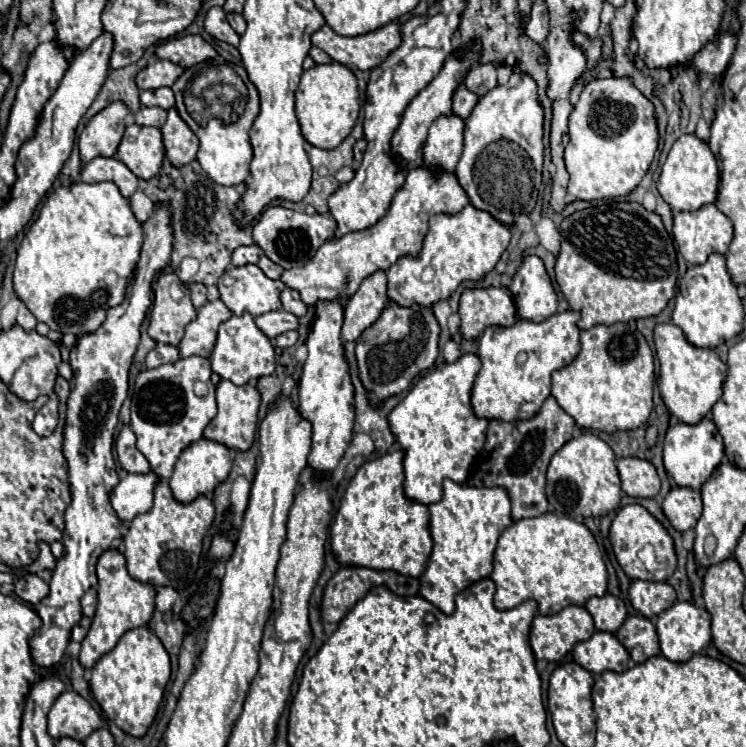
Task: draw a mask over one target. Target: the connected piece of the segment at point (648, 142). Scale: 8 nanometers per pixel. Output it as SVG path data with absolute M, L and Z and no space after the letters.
M630 78L592 80L584 86L568 122L570 142L564 150L570 174L568 194L592 202L630 194L650 168L658 148L654 106L632 86Z

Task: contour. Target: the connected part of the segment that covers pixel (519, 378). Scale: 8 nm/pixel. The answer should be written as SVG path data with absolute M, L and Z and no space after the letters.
M566 310L544 322L518 318L514 326L490 326L478 340L482 368L472 388L472 412L488 420L530 420L550 396L550 376L554 370L568 366L580 352L580 312Z

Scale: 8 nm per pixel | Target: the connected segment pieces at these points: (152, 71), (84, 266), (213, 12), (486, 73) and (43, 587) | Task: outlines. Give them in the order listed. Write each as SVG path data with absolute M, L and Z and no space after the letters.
M158 60L154 64L148 64L136 76L136 84L142 90L154 90L154 88L162 88L162 86L172 86L182 72L184 72L184 68L180 68L178 64L172 64L168 60Z
M78 182L60 186L46 198L38 218L24 234L14 266L14 292L36 320L48 324L50 330L74 336L96 332L104 322L108 308L118 306L124 300L128 278L132 278L138 262L142 238L142 226L136 222L130 202L120 194L114 182Z
M210 8L208 14L206 14L206 20L204 20L204 30L216 38L216 40L222 40L222 42L228 42L232 46L238 46L238 40L240 36L230 28L228 20L226 20L226 14L222 8Z
M476 64L464 80L464 86L474 92L478 98L484 96L484 92L490 92L496 88L496 66L494 64Z
M20 574L14 582L16 596L28 604L38 604L48 594L48 584L36 574Z

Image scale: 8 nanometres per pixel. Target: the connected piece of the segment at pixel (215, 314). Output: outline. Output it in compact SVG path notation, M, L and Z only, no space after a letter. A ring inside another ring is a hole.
M214 300L214 302L206 302L196 320L192 320L186 326L186 334L182 338L182 342L178 344L180 348L180 356L188 358L188 356L204 356L208 358L214 342L216 342L216 332L220 322L228 320L232 316L232 312L226 308L226 304L222 300Z

